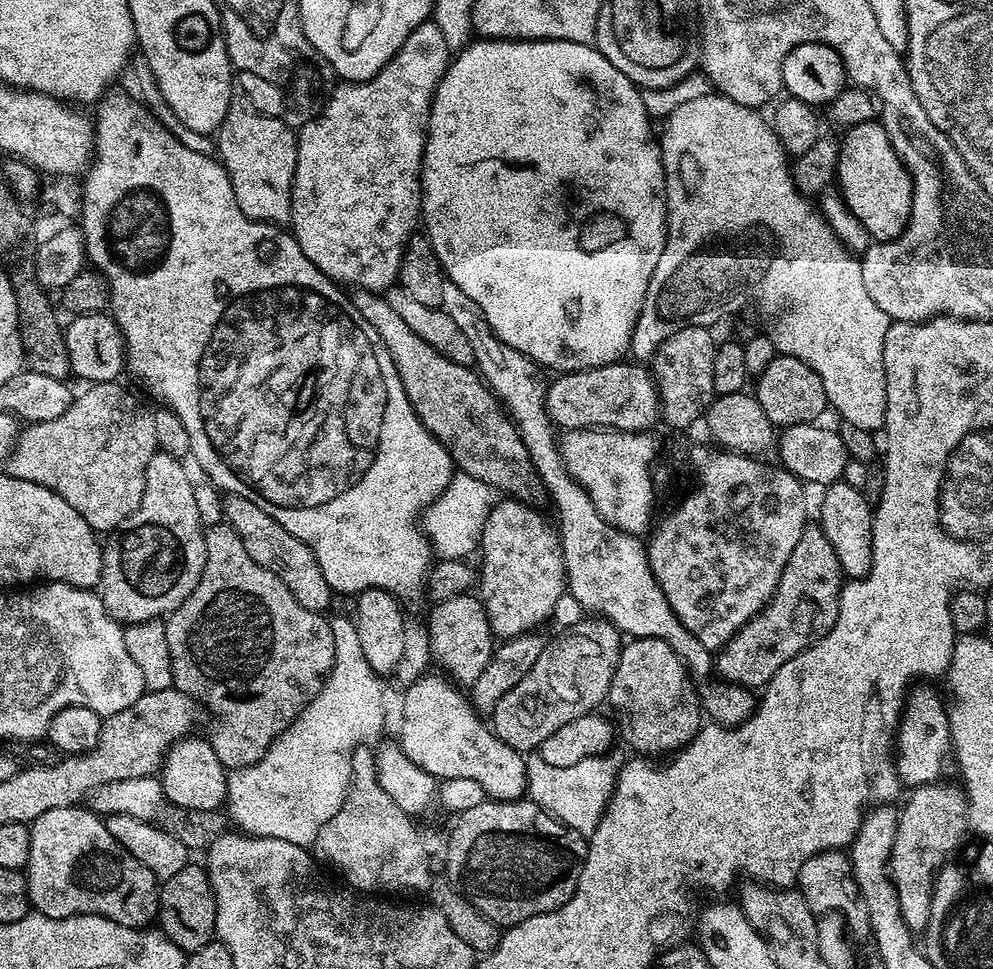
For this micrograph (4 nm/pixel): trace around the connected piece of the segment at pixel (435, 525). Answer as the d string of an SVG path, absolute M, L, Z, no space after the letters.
M456 474L453 475L452 480L449 482L449 484L446 486L446 490L442 493L441 496L439 496L438 499L435 500L432 504L429 504L427 508L424 509L422 513L422 527L424 530L425 536L428 538L428 543L431 544L433 553L439 559L442 560L463 560L465 558L471 557L471 552L474 553L479 549L480 546L480 539L482 538L482 530L486 526L486 518L488 517L488 510L490 507L489 501L484 501L484 495L486 495L486 489L484 487L484 484L482 482L478 482L474 478L470 478L469 476L463 475L463 474Z

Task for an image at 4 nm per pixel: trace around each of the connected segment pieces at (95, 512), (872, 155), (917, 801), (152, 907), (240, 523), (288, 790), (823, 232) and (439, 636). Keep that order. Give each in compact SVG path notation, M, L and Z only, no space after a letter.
M107 380L101 384L89 383L84 393L77 395L72 401L72 405L66 410L66 414L62 414L59 418L50 418L50 422L38 422L37 424L28 424L21 431L20 437L16 440L16 447L12 449L8 459L3 461L3 471L14 478L22 478L26 482L38 482L38 486L46 486L50 490L54 490L54 494L58 494L58 498L66 498L66 502L70 502L70 506L74 506L74 510L78 510L78 514L82 514L82 518L86 518L86 522L97 534L107 534L113 528L119 526L122 522L126 522L126 518L130 518L130 514L134 514L134 510L138 510L138 506L142 502L142 494L146 490L146 466L150 466L150 458L158 450L156 439L154 438L154 418L149 409L144 409L126 389L120 385L120 382Z
M867 120L843 133L836 180L845 204L873 241L893 240L904 233L912 209L912 179L888 140L883 124Z
M945 782L921 784L913 787L912 792L903 801L904 809L899 809L894 834L888 872L898 890L898 906L906 926L913 934L923 933L930 922L932 905L932 885L936 882L936 873L949 863L952 851L964 840L970 825L970 805L965 793L959 787L951 788Z
M84 806L46 810L46 814L39 816L30 825L32 833L30 834L30 858L26 869L26 879L31 907L46 918L58 918L59 920L71 916L101 916L110 922L118 922L118 926L126 926L127 928L143 929L145 926L151 925L158 916L158 881L156 875L150 870L146 870L146 866L142 866L142 862L138 862L138 858L134 858L134 854L130 854L118 842L114 842L114 834L110 834L107 823L96 812L80 807Z
M228 494L223 497L222 503L223 519L242 538L242 546L246 546L246 554L250 554L250 558L254 558L258 566L266 566L266 570L282 578L282 582L286 582L286 590L290 590L290 594L294 594L294 598L298 598L298 602L306 606L306 610L327 613L326 610L334 599L334 593L326 582L326 577L322 575L322 566L318 566L318 558L314 558L310 546L294 538L294 534L290 534L286 526L270 518L266 510L254 506L250 498Z
M336 616L329 619L329 624L334 639L334 662L322 690L287 730L277 736L258 762L235 768L228 775L226 812L245 835L280 838L284 842L311 847L320 828L340 810L347 798L354 750L358 746L377 743L382 738L386 722L383 681L365 658L355 621L351 617Z
M709 94L702 98L694 98L694 102L682 102L678 110L674 110L663 121L664 133L659 133L660 160L664 163L664 181L666 182L666 210L668 211L668 233L662 250L662 258L658 258L658 266L654 266L654 274L648 283L646 298L642 302L642 310L638 314L638 322L632 335L631 355L637 361L651 361L653 354L680 328L698 326L711 329L712 324L719 322L723 316L732 316L743 310L747 304L756 300L756 308L760 312L768 312L772 320L770 339L773 349L781 356L793 356L810 366L818 378L822 378L822 386L826 389L831 411L836 411L843 423L858 426L858 430L879 433L884 427L886 418L886 370L882 358L882 346L886 338L886 330L890 323L888 315L878 306L874 306L874 298L866 294L866 282L862 282L862 266L859 259L847 245L836 236L834 230L814 207L813 201L796 188L792 180L790 157L784 151L771 123L760 117L761 113L754 108L747 108L730 98L719 94Z
M465 594L439 601L435 607L432 612L432 633L428 632L426 636L427 651L432 651L433 658L441 660L449 668L447 671L457 685L471 686L478 674L486 670L486 662L490 662L494 651L494 637L484 603L479 595Z

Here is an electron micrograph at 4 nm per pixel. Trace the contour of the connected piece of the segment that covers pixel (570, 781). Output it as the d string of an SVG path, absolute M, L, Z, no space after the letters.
M609 750L603 756L582 758L582 762L574 762L574 766L550 766L550 762L546 762L538 754L529 755L526 763L527 799L534 801L542 810L546 810L578 834L591 837L612 797L616 776L622 767L622 759L620 760L616 750Z

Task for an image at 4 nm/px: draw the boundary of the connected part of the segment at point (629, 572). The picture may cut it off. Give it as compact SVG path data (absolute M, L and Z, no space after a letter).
M447 278L442 282L440 309L450 314L450 319L470 342L476 359L475 371L492 389L492 395L516 425L520 441L526 446L532 465L542 478L550 504L556 507L555 519L558 521L560 549L564 555L567 595L573 596L588 611L585 613L608 620L625 637L667 640L689 673L695 679L697 676L700 682L707 681L711 677L708 675L713 675L714 672L713 653L702 646L702 642L698 642L698 638L676 619L674 610L666 602L648 565L645 541L608 524L606 518L598 514L594 502L590 502L584 487L566 470L564 460L560 457L557 429L546 414L544 405L549 385L549 381L544 380L545 369L526 354L514 350L514 346L502 342L502 338L494 334L490 322L486 322L482 306L478 306L474 298L469 298L463 290L458 290L458 286L454 286L454 282Z

